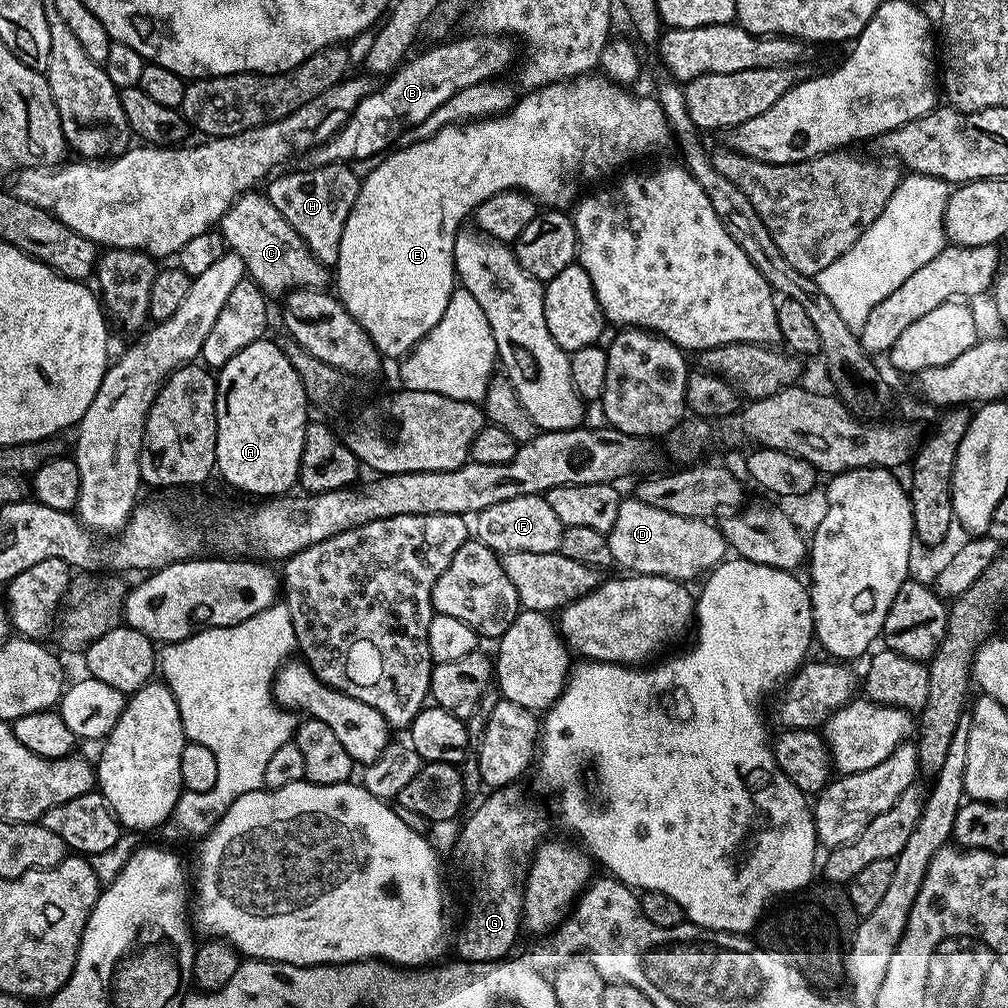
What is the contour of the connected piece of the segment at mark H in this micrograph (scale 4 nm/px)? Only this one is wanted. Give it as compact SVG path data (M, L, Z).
M324 164L320 168L304 166L301 172L288 172L285 176L279 176L266 188L268 200L274 202L286 222L294 226L294 230L304 239L310 254L314 254L318 262L325 266L335 266L340 253L342 230L358 198L361 177L354 175L348 164Z

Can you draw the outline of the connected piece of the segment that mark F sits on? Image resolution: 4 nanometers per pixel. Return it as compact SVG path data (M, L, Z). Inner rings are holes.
M543 495L523 496L510 498L506 502L494 502L494 506L486 506L486 510L477 512L474 516L475 539L482 541L487 548L494 549L497 554L558 552L564 530L564 524L558 522L554 510L550 510L550 502Z

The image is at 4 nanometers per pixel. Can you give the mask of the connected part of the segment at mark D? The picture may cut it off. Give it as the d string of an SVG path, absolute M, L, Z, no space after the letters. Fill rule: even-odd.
M635 498L621 499L618 518L608 531L608 545L613 565L624 567L628 574L662 575L668 579L691 582L695 576L703 577L718 564L724 563L730 549L726 538L715 523L707 519L683 517L669 511L658 510Z

